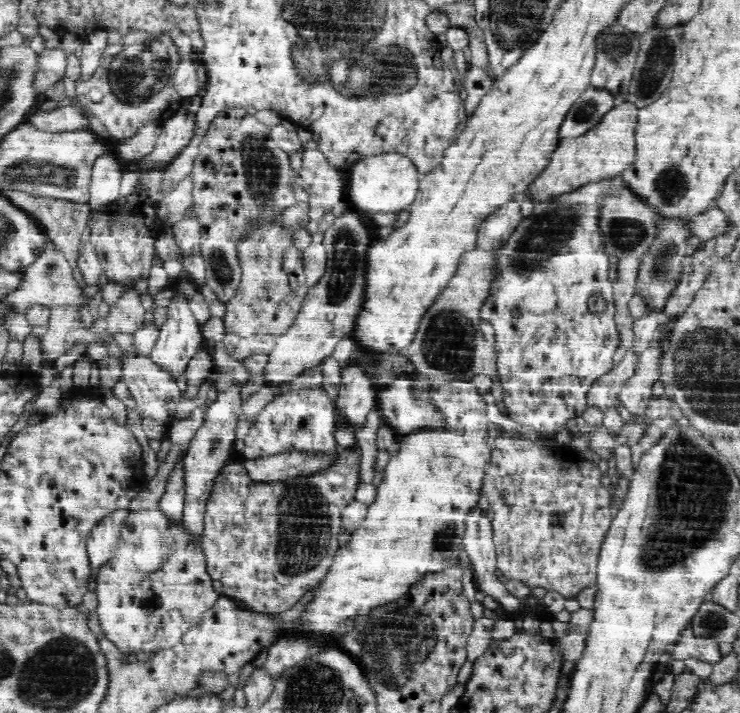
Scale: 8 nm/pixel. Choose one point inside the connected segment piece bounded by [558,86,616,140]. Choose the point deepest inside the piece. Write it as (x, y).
(588, 109)

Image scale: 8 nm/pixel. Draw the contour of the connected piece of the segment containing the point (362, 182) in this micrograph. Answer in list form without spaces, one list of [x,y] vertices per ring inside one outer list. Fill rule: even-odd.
[[[383,152],[362,156],[352,164],[347,174],[345,198],[352,207],[370,216],[377,212],[398,213],[416,200],[422,173],[409,156],[398,152]]]

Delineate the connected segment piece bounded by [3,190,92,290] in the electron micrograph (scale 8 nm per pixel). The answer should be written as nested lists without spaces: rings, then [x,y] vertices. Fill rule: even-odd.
[[[16,190],[4,191],[3,194],[15,207],[25,211],[43,227],[50,242],[56,246],[56,249],[60,249],[64,253],[69,265],[72,267],[73,277],[76,279],[76,282],[83,289],[92,290],[78,264],[80,239],[82,234],[88,229],[88,224],[92,218],[92,208],[89,203],[84,204],[72,200],[44,198]]]

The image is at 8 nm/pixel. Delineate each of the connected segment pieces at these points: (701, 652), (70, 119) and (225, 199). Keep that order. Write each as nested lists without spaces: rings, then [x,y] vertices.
[[[682,638],[680,643],[674,645],[666,654],[666,666],[669,672],[670,662],[673,659],[684,660],[686,658],[696,658],[708,664],[714,664],[720,661],[722,654],[720,654],[721,646],[717,645],[712,639],[696,638]]]
[[[72,105],[56,108],[50,112],[35,111],[29,116],[28,121],[51,133],[86,131],[89,124],[86,117]]]
[[[231,107],[218,112],[200,143],[200,152],[190,174],[193,177],[193,201],[201,224],[200,245],[206,265],[205,284],[216,293],[221,307],[226,307],[237,295],[241,272],[233,248],[234,238],[240,233],[244,220],[250,214],[257,215],[257,210],[261,207],[279,207],[286,210],[295,204],[291,182],[299,181],[299,178],[290,168],[289,158],[290,155],[275,143],[271,128],[259,122],[254,115],[248,114],[248,110],[243,107]]]

